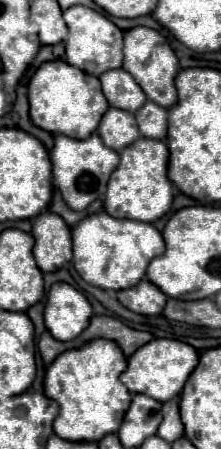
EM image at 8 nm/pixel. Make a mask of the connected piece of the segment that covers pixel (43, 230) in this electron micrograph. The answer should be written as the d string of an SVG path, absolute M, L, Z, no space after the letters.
M43 211L33 221L33 255L43 273L57 271L71 261L71 227L53 211Z

